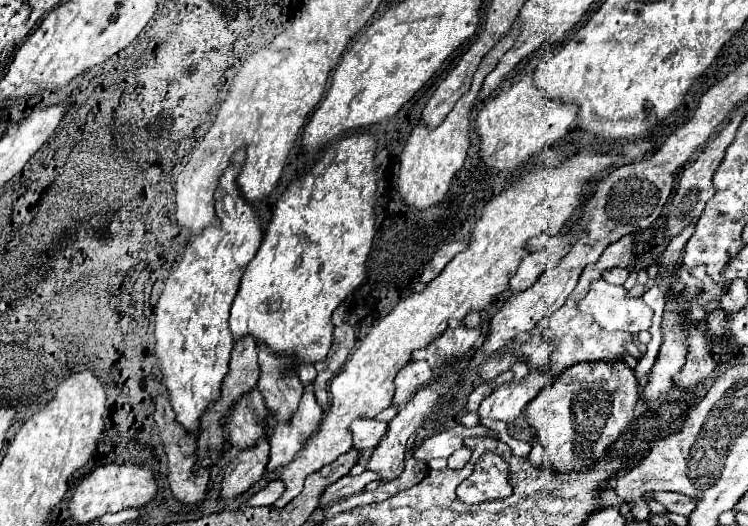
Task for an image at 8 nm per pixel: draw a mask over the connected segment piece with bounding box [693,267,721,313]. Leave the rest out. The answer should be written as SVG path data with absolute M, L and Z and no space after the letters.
M699 267L699 269L693 269L693 275L697 275L697 277L703 281L703 295L699 297L699 303L701 303L701 305L705 305L707 313L711 313L713 309L721 307L721 305L719 305L721 287L719 287L715 281L711 281L711 277L709 277L709 275L705 275L703 267Z

